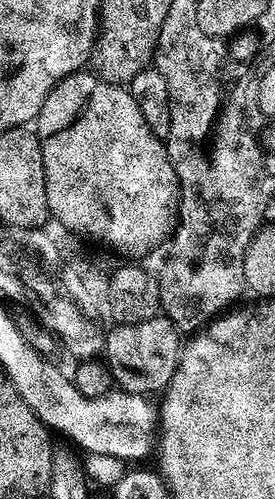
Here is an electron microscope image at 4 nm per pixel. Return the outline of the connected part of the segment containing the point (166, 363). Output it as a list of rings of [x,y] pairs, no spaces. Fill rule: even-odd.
[[[163,316],[142,320],[138,324],[113,325],[104,340],[103,361],[112,373],[113,383],[119,389],[131,394],[145,396],[159,395],[168,387],[174,376],[176,365],[180,363],[182,334],[173,322]]]

